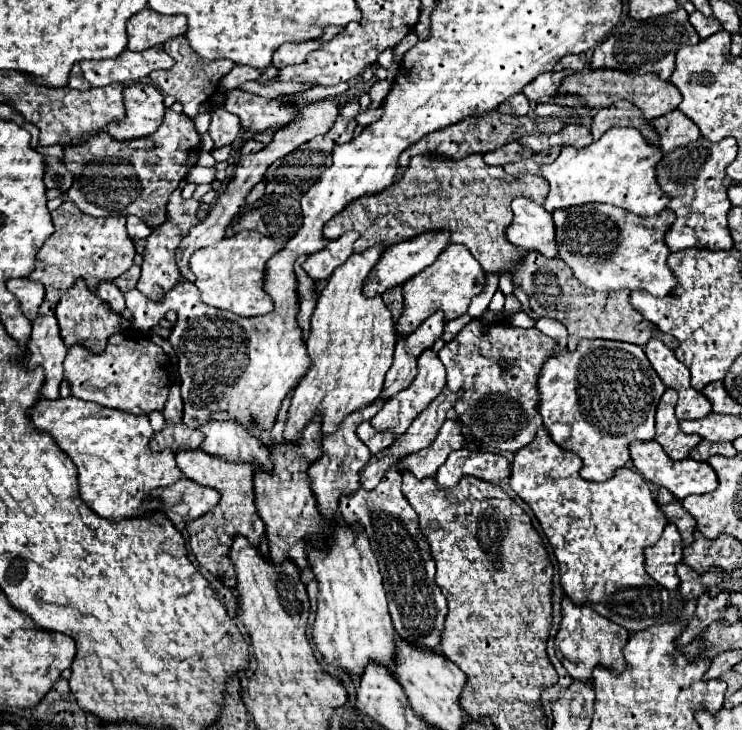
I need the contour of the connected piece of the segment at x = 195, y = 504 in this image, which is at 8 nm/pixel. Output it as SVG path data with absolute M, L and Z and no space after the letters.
M183 477L173 483L173 487L159 489L157 497L165 501L163 511L173 523L187 523L215 507L221 495L217 495L213 487L201 487L201 483L193 483Z

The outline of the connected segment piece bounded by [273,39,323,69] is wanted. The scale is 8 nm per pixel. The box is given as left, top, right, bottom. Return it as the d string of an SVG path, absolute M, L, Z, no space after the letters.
M311 39L311 41L305 41L305 43L285 43L283 47L279 47L273 55L273 65L277 69L285 67L285 65L297 65L297 63L303 63L305 57L315 51L317 47L321 47L323 41L321 39Z

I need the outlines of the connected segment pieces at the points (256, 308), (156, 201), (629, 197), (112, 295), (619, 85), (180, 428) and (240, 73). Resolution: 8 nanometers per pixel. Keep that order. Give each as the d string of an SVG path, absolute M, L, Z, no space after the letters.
M241 231L231 237L225 237L223 241L209 245L205 249L199 249L191 257L191 271L195 273L195 285L201 293L201 301L231 311L241 317L257 317L273 311L273 301L265 293L265 267L271 255L281 251L283 245L257 233L257 231Z
M171 109L165 111L159 129L145 139L117 141L105 131L101 135L89 135L85 143L65 147L63 163L73 171L73 185L67 191L67 199L91 217L137 215L149 227L157 227L167 219L167 199L197 163L199 149L201 141L193 121Z
M613 127L605 131L599 141L593 141L583 149L563 147L561 155L553 163L541 165L541 177L545 177L551 185L543 207L547 211L555 211L559 207L599 201L623 207L643 217L651 217L669 203L669 195L657 187L655 177L655 167L661 159L661 147L651 145L633 127Z
M103 279L103 281L99 283L99 287L97 287L97 295L99 295L105 303L109 303L109 307L111 307L115 313L121 313L121 311L125 309L125 299L123 299L119 287L117 287L113 281L105 281L105 279Z
M585 69L585 71L579 71L579 73L571 73L565 79L565 83L561 83L559 93L579 95L585 105L599 107L599 109L609 107L611 103L617 103L621 99L627 99L643 111L645 119L661 117L661 115L677 109L677 105L681 103L681 93L673 87L673 83L667 83L667 81L659 79L659 75L647 73L647 75L633 77L631 73L617 71L617 69Z
M167 423L161 431L155 431L151 449L153 451L179 451L179 449L197 449L203 441L203 433L199 429L185 427L185 423Z
M233 67L231 69L231 73L227 73L223 79L221 79L221 89L225 89L225 91L229 91L229 89L235 89L235 87L239 87L239 85L243 85L245 81L249 81L249 79L257 79L261 73L259 70L253 67Z

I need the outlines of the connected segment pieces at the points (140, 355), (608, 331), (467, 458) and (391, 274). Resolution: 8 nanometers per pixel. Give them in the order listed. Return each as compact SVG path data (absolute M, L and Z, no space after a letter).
M139 331L115 333L107 341L103 353L71 347L65 357L65 379L71 383L71 395L83 401L93 401L103 407L123 409L135 415L163 411L169 393L169 357Z
M527 253L525 263L513 271L513 285L523 289L529 295L531 309L535 315L551 317L563 323L569 331L569 343L567 349L575 351L577 343L581 339L615 339L615 341L627 341L645 347L645 343L655 337L661 339L669 349L677 345L677 339L673 335L667 335L659 331L653 323L643 319L629 303L629 291L609 291L609 293L597 293L577 281L573 271L559 259L545 259L541 253Z
M479 449L453 451L437 471L439 487L453 487L463 475L477 475L485 481L503 481L511 475L511 463L503 455L485 453Z
M429 231L429 235L419 235L417 239L407 239L405 243L395 243L391 247L387 247L383 251L379 263L373 267L373 271L365 279L363 293L369 297L375 297L375 295L391 289L395 285L405 283L407 279L411 279L413 275L417 275L419 271L429 267L447 245L449 245L449 235L445 235L445 231Z

